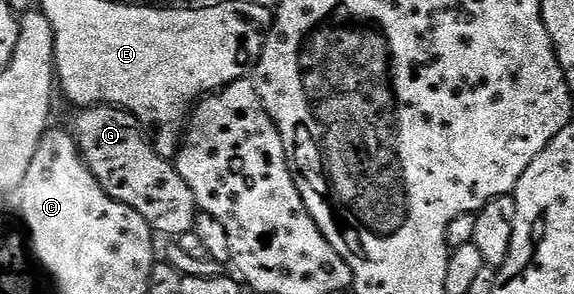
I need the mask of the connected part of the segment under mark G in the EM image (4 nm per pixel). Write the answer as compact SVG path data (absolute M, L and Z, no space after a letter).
M104 105L86 107L78 115L81 116L71 126L71 134L89 172L105 192L115 201L135 209L158 236L190 234L197 226L199 214L195 197L187 189L187 181L179 177L176 166L157 152L137 118L130 111Z

